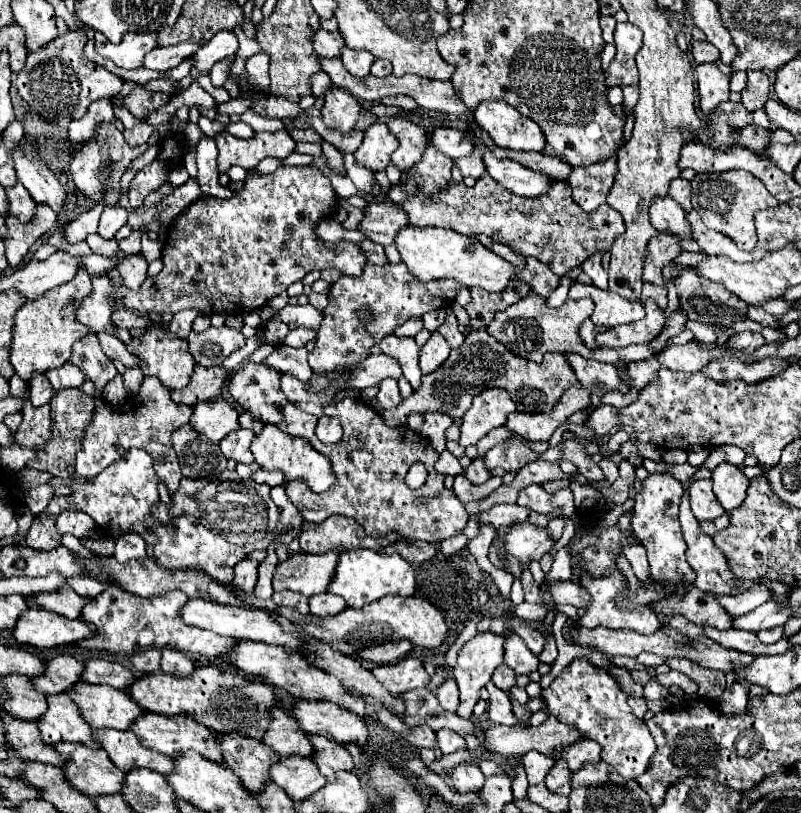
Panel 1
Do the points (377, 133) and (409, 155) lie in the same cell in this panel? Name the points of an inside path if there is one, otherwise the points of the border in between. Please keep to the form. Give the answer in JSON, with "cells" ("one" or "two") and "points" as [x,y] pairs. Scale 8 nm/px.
{"cells":"two","points":[[385,120],[390,132],[394,134],[399,142],[398,149],[391,155],[391,162]]}

